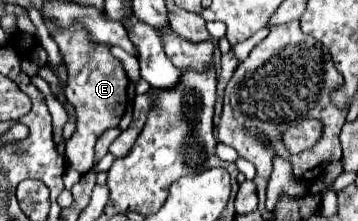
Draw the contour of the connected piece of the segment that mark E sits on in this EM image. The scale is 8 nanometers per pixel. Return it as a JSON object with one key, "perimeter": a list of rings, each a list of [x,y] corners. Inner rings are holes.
{"perimeter":[[[47,21],[51,37],[57,41],[63,61],[67,65],[67,87],[65,99],[77,109],[77,129],[71,139],[65,143],[65,161],[71,169],[79,173],[87,173],[95,163],[95,141],[97,137],[109,129],[117,127],[125,107],[127,107],[127,73],[119,59],[109,53],[109,45],[93,45],[87,39],[87,33],[81,27],[73,27],[69,31],[61,31]]]}

